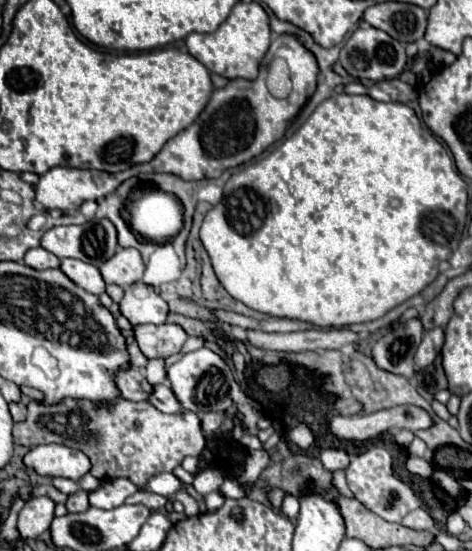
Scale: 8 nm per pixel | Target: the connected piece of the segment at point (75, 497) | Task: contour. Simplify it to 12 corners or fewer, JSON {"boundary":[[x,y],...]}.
{"boundary":[[77,491],[67,499],[67,511],[89,509],[87,491]]}

